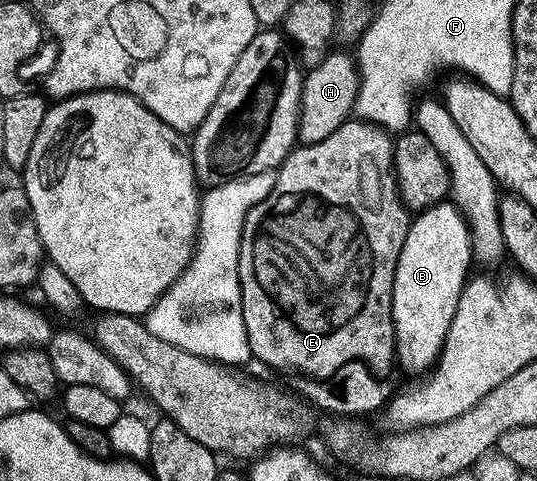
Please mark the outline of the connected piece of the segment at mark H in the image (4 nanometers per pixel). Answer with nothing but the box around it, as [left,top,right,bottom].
[299,51,359,145]

